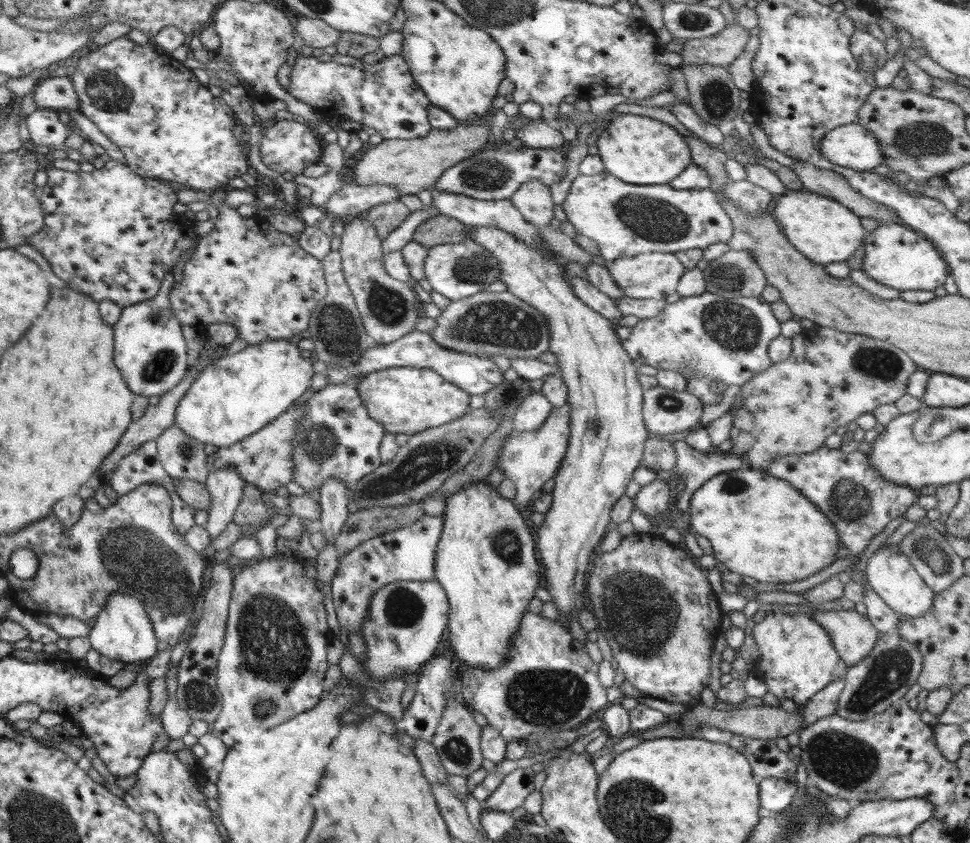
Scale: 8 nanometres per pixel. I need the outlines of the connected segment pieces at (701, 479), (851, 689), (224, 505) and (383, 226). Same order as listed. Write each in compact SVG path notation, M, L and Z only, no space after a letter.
M677 440L672 444L677 455L677 464L670 476L683 478L687 487L675 505L684 517L687 517L690 511L691 495L700 489L704 482L718 474L739 470L746 466L745 460L743 462L735 454L718 453L717 451L700 452L688 446L683 440Z
M878 633L878 641L862 661L850 665L845 676L845 686L834 713L846 719L861 721L884 712L894 701L902 698L918 682L923 656L910 642L898 634Z
M224 466L215 472L209 472L204 484L212 496L205 530L209 533L210 540L214 540L226 529L228 523L233 522L247 480L234 466Z
M398 199L378 204L368 209L368 213L359 215L359 218L370 222L376 228L380 240L388 238L392 230L396 230L406 218L410 216L410 210Z

